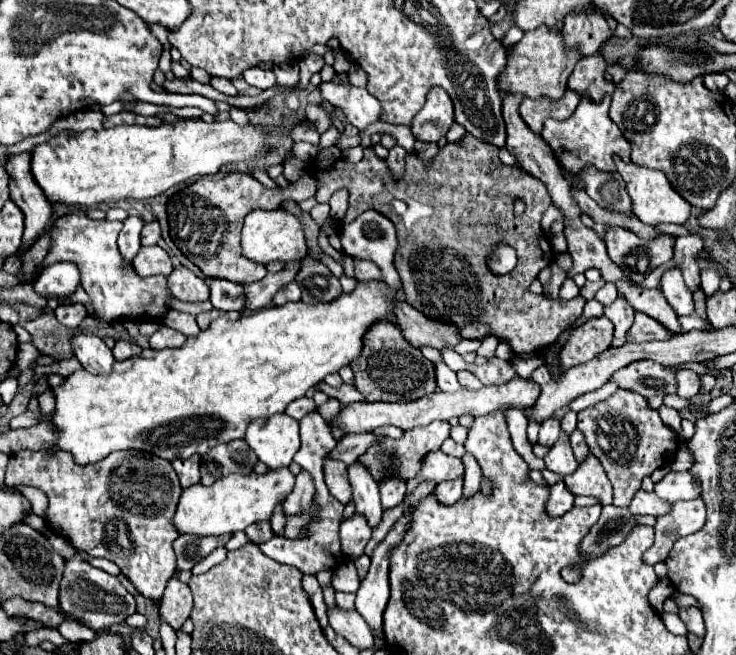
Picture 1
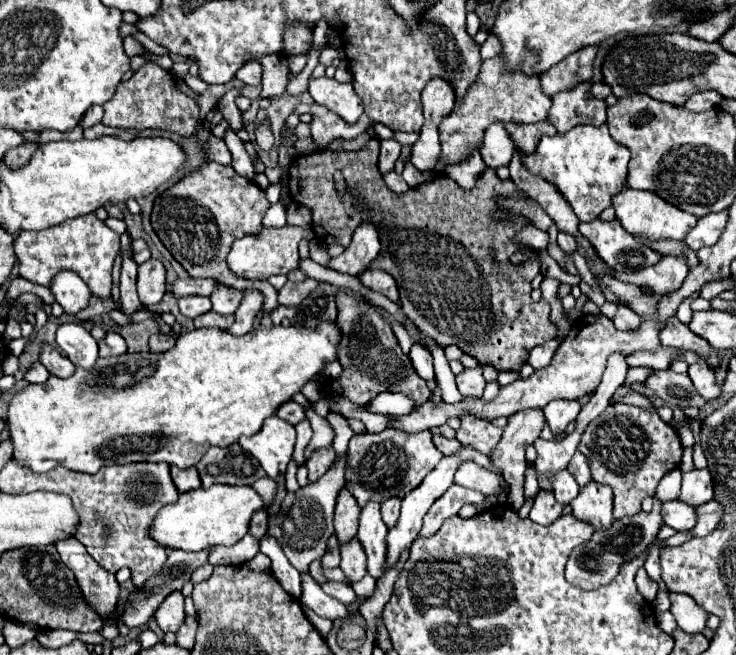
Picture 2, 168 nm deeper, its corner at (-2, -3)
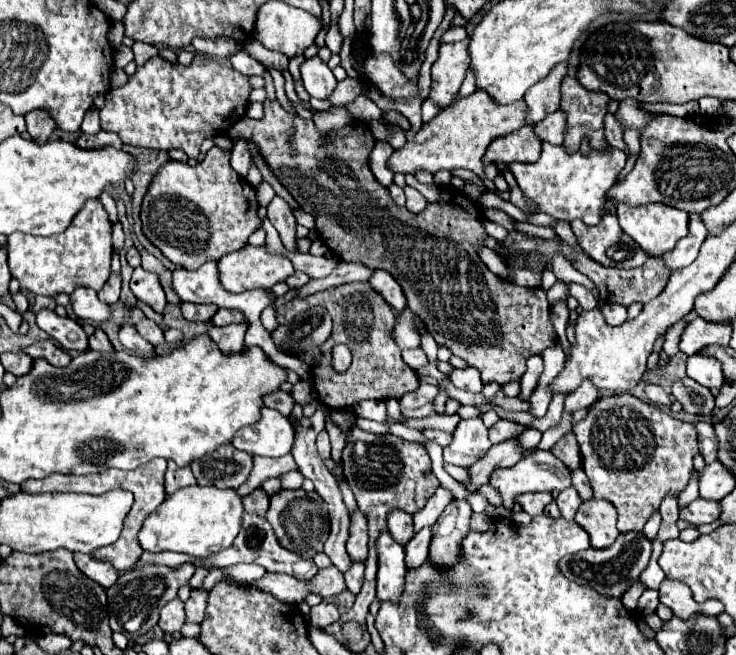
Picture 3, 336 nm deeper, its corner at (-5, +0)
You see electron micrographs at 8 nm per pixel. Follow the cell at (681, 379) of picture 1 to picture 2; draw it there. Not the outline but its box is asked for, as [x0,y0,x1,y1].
[688,362,720,400]

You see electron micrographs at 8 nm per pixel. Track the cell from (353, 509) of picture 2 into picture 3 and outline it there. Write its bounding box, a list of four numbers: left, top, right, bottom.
[347,511,367,561]

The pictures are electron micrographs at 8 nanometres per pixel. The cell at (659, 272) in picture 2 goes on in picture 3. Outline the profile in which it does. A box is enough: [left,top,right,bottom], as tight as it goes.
[659,215,707,271]

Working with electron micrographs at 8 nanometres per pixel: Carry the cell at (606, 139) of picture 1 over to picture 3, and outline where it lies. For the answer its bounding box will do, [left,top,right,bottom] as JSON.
[509,137,627,225]

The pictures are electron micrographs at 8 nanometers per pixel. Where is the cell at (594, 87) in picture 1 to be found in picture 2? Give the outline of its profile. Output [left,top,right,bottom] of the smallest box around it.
[548,82,606,134]

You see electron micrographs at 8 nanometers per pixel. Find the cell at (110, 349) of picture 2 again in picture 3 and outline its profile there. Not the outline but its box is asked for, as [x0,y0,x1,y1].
[89,328,113,351]

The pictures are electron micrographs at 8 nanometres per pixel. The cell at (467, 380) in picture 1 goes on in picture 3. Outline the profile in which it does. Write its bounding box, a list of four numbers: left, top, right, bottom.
[451,367,483,393]

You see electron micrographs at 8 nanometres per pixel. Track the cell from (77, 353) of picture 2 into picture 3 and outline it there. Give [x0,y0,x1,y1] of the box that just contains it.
[37,309,89,353]

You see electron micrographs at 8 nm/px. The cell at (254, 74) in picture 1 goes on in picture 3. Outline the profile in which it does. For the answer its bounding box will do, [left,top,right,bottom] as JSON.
[231,51,265,75]

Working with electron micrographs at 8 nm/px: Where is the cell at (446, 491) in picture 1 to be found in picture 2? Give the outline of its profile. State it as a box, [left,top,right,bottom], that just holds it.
[420,484,488,538]

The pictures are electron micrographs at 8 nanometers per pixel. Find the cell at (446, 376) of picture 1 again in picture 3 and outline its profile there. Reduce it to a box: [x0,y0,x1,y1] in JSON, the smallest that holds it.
[395,311,421,351]

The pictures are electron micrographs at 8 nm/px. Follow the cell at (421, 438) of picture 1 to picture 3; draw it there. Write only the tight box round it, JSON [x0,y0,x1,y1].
[341,427,439,625]

